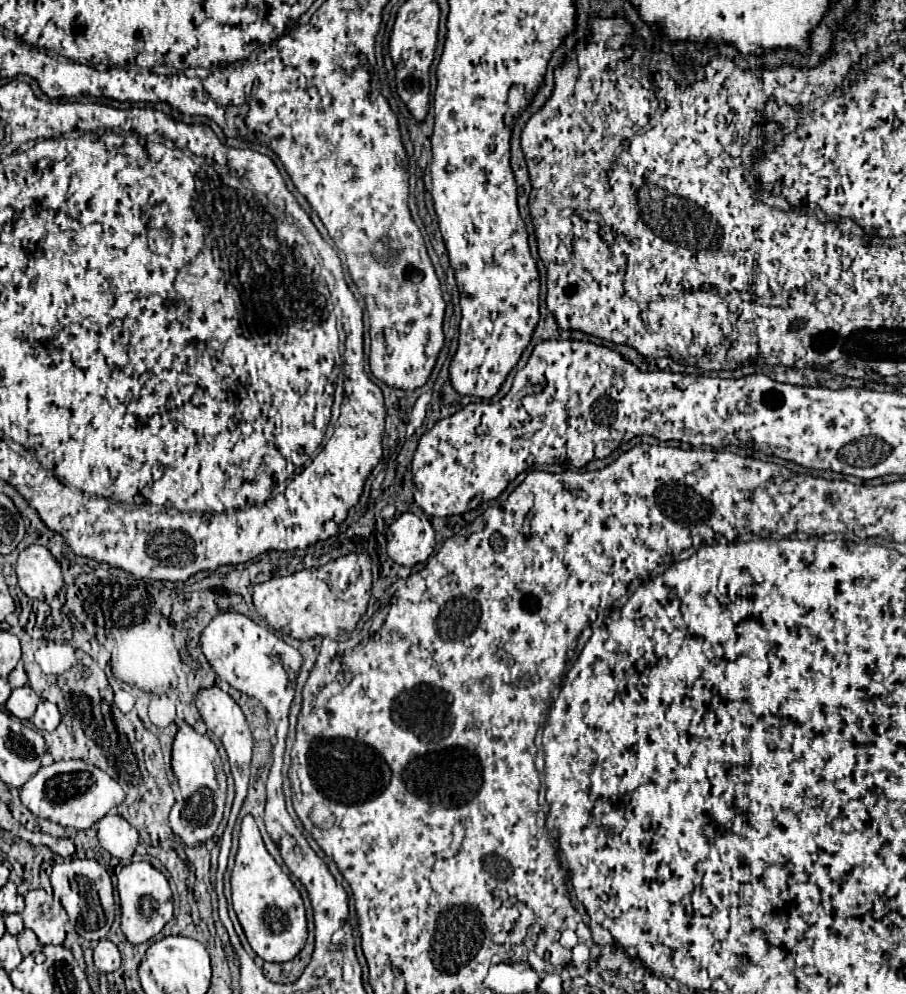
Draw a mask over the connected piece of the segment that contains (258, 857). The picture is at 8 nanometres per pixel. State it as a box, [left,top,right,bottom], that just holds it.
[231,815,307,963]

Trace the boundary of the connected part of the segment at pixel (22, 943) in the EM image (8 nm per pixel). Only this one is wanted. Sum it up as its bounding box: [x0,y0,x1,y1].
[17,929,41,955]

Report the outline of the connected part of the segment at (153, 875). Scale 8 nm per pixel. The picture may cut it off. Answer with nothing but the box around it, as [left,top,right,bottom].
[117,861,173,945]

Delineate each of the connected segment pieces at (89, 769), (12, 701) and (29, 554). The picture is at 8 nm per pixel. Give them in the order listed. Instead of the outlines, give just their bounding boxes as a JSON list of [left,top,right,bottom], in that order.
[[21,761,125,831],[5,685,41,719],[17,545,63,601]]

